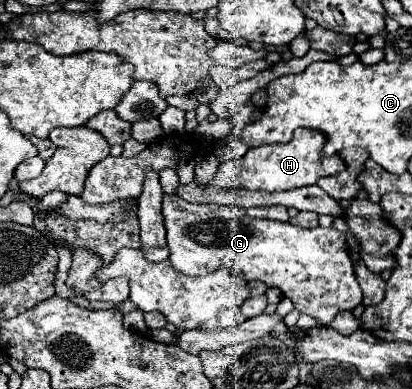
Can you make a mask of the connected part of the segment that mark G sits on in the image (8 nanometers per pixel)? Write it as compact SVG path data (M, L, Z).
M166 194L162 198L162 216L166 226L166 242L170 244L170 264L176 272L186 276L206 276L214 270L228 268L232 274L242 274L249 282L261 282L276 286L286 298L294 302L294 308L302 314L316 318L322 324L330 324L340 310L354 310L362 304L362 290L354 276L352 260L346 252L346 236L334 228L300 228L290 222L260 220L246 216L244 208L218 206L218 204L190 204L180 196Z

